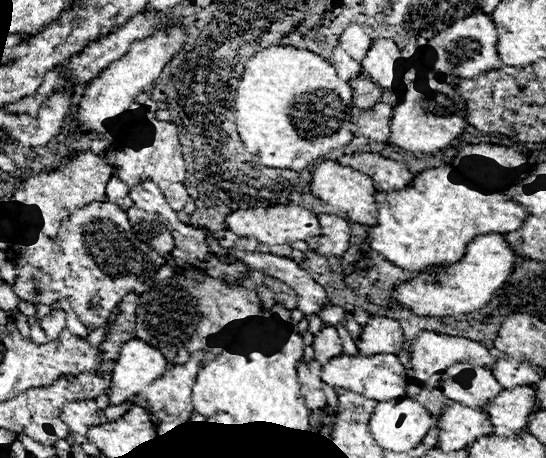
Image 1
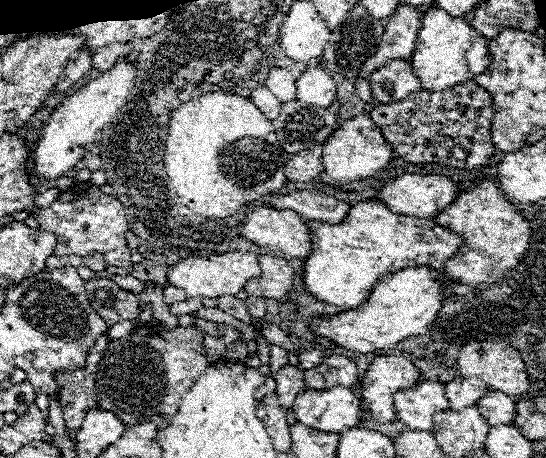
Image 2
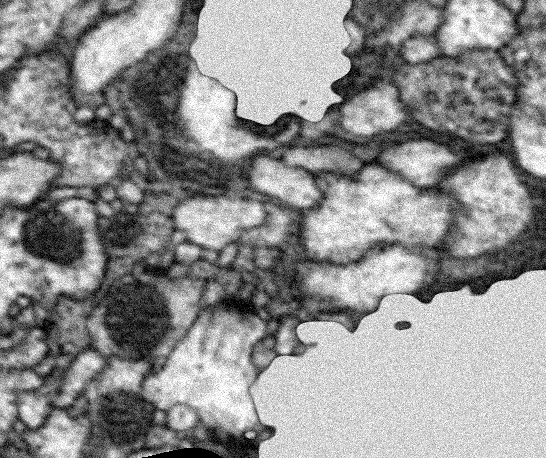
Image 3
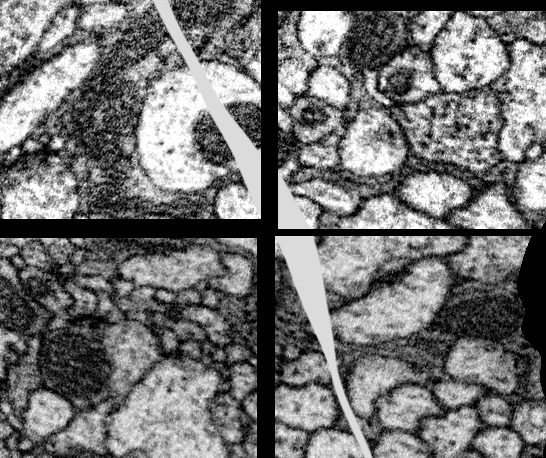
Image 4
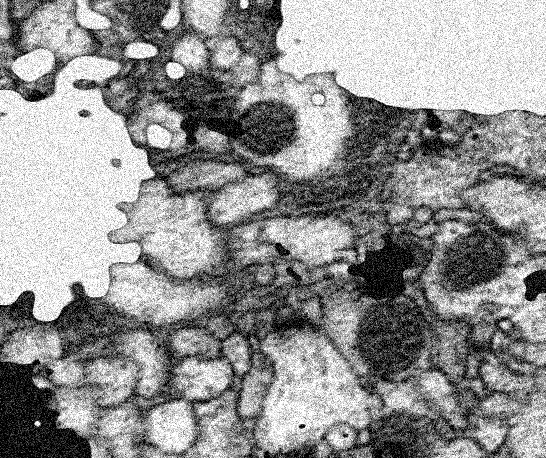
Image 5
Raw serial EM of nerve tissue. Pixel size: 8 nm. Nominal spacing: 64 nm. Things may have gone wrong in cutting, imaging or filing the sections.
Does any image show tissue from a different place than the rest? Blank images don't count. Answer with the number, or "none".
none

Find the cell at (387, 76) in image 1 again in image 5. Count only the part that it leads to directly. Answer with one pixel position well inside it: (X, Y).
(190, 54)

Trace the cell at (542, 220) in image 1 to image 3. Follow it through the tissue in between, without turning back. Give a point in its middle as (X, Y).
(497, 207)

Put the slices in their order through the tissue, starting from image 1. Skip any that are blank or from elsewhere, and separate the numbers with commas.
1, 4, 2, 5, 3

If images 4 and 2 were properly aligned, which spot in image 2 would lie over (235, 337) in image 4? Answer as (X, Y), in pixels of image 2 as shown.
(281, 342)

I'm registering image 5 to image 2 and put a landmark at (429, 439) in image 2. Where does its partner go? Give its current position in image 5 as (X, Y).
(100, 417)

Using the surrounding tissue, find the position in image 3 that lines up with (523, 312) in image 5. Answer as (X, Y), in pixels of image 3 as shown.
(4, 288)

